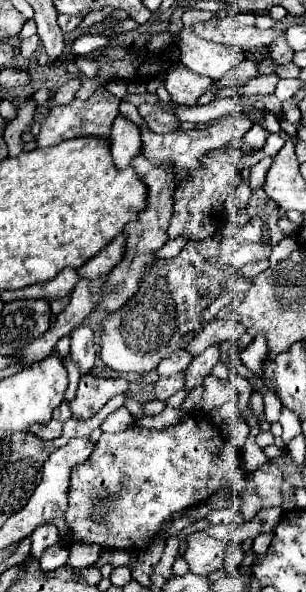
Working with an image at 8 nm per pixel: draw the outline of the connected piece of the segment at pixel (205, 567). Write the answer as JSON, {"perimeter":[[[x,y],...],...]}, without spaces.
{"perimeter":[[[195,531],[187,537],[187,551],[185,561],[189,563],[191,573],[209,575],[219,571],[225,565],[227,555],[227,541],[215,539],[205,531]]]}

